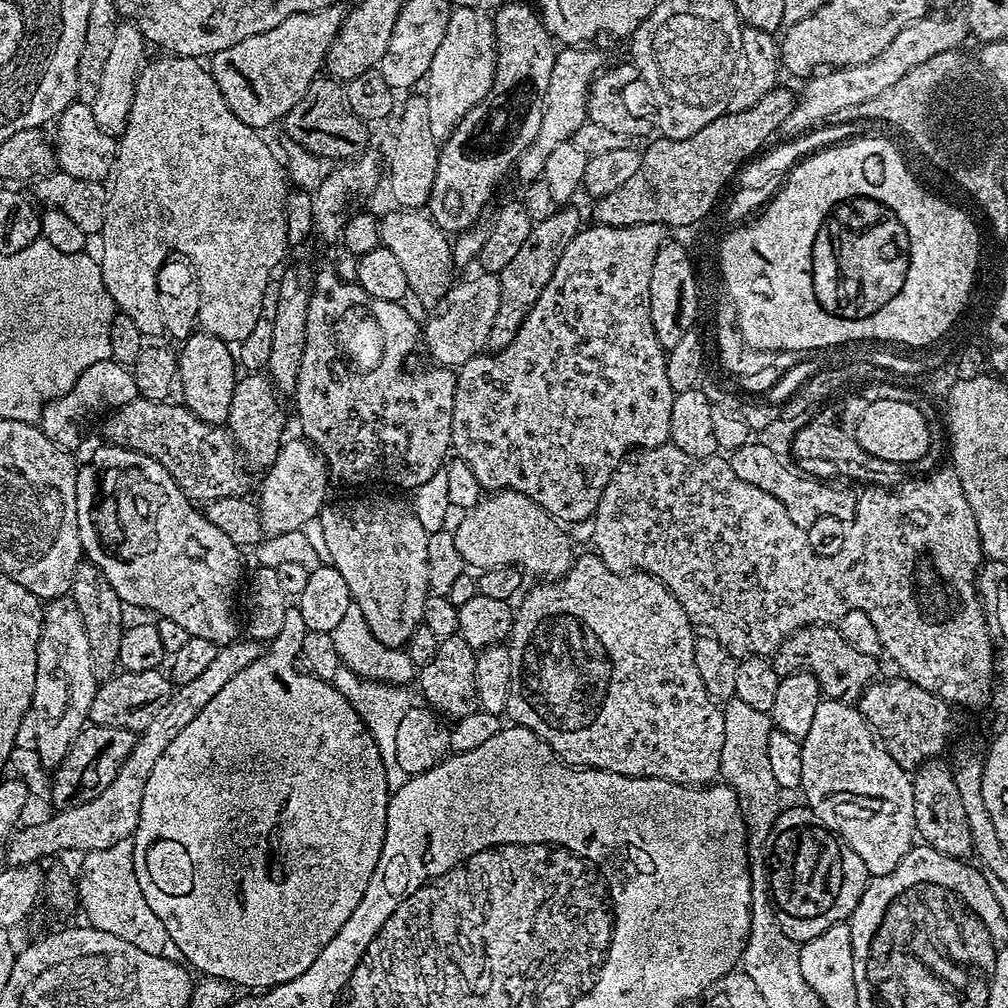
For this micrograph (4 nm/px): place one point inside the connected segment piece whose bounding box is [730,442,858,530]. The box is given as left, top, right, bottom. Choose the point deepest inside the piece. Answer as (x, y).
(806, 500)

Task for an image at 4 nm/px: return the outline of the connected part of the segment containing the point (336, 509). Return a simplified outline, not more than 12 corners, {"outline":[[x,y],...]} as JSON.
{"outline":[[395,495],[325,503],[376,644],[423,625],[430,535]]}

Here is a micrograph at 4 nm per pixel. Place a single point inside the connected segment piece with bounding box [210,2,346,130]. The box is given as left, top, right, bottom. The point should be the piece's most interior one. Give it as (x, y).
(263, 77)

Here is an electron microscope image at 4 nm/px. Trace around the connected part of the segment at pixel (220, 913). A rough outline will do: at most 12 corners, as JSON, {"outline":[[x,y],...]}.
{"outline":[[299,607],[166,746],[131,837],[183,963],[310,970],[386,838]]}

